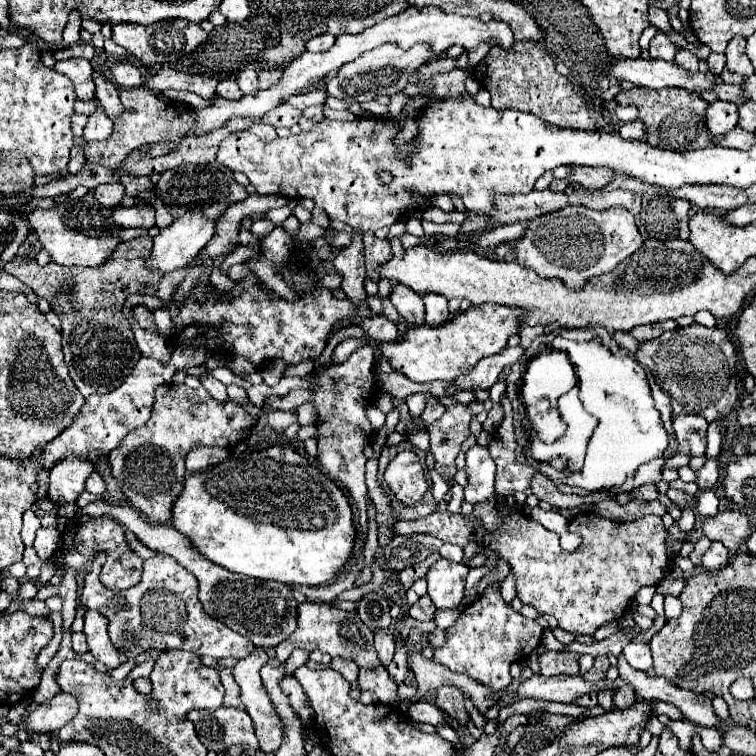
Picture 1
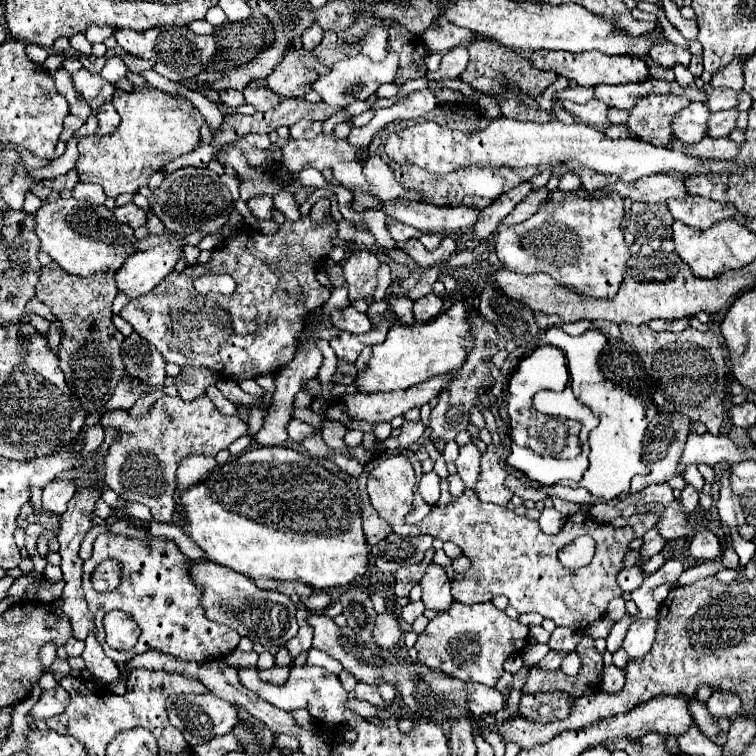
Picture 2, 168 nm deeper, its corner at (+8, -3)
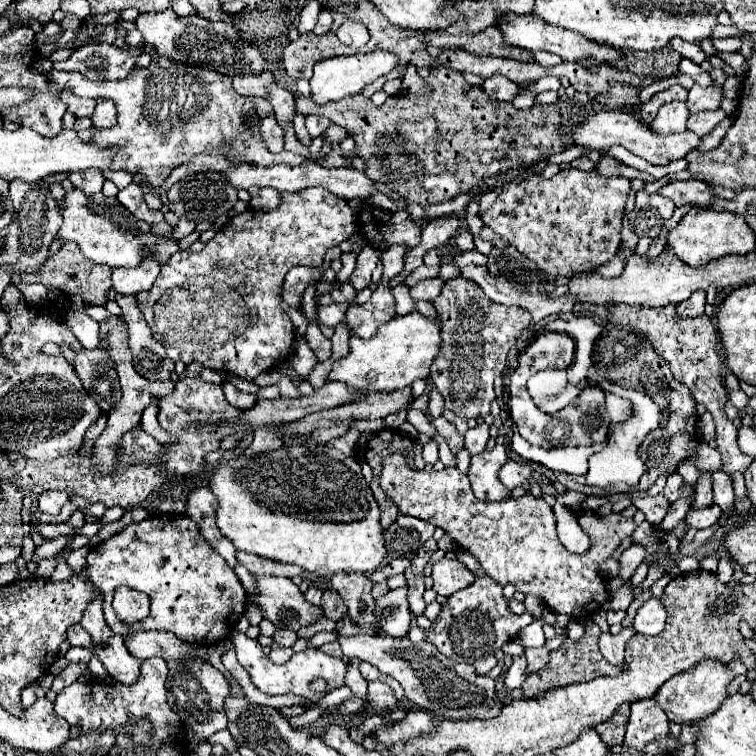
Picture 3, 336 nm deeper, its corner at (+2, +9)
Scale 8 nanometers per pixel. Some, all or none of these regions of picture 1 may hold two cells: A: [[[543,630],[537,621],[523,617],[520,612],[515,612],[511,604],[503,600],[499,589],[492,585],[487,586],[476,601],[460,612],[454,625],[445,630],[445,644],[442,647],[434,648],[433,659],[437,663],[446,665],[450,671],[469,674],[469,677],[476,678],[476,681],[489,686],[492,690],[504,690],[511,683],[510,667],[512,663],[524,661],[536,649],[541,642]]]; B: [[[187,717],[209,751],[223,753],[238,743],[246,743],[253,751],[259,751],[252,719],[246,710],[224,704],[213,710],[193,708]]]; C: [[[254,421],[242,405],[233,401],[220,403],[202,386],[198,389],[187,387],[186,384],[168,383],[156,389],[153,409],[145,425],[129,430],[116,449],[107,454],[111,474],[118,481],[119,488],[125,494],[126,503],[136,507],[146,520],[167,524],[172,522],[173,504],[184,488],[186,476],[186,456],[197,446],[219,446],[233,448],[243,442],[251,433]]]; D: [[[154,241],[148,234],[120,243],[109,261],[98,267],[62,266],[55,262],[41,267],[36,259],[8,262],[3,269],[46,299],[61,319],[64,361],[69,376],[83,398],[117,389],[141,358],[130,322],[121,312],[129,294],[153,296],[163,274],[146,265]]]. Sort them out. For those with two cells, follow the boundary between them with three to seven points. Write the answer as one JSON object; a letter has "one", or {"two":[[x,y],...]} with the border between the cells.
{"A":"one","B":"one","C":"one","D":"one"}

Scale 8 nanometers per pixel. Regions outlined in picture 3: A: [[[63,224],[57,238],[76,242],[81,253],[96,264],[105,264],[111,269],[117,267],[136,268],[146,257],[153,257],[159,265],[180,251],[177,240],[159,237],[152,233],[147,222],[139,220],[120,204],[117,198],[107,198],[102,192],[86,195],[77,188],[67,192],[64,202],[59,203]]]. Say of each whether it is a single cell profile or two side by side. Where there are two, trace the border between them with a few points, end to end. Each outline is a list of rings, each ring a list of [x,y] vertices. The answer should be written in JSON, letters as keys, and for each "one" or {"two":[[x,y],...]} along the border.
{"A":"one"}

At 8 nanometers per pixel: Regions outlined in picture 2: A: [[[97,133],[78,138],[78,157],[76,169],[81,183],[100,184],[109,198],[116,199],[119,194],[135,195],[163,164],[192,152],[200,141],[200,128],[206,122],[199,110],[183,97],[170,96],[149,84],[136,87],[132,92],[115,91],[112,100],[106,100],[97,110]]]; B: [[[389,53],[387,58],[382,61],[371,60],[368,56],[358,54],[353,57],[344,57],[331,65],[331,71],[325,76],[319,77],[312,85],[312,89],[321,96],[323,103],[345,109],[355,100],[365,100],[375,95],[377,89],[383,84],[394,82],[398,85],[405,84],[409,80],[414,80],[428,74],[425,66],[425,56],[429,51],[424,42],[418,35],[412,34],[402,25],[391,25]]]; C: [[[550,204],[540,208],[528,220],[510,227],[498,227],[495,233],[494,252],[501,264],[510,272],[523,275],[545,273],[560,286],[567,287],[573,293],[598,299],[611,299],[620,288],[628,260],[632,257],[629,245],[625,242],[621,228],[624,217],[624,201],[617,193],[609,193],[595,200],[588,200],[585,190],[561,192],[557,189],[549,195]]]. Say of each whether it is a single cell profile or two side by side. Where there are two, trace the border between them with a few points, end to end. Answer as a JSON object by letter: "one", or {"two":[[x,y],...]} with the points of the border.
{"A":{"two":[[112,100],[112,106],[119,116],[117,127],[110,133],[95,133]]},"B":{"two":[[390,51],[393,51],[398,56],[398,68],[394,81]]},"C":"one"}

